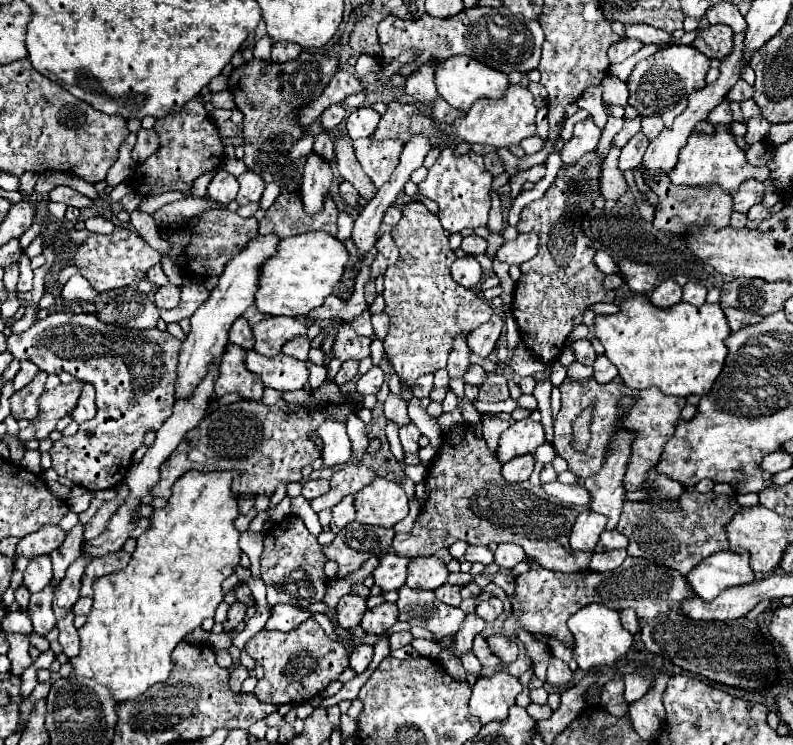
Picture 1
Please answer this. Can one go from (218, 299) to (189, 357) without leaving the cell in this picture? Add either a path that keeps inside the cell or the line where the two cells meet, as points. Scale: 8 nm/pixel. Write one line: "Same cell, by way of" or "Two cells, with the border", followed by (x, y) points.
Same cell, by way of (206, 330)

